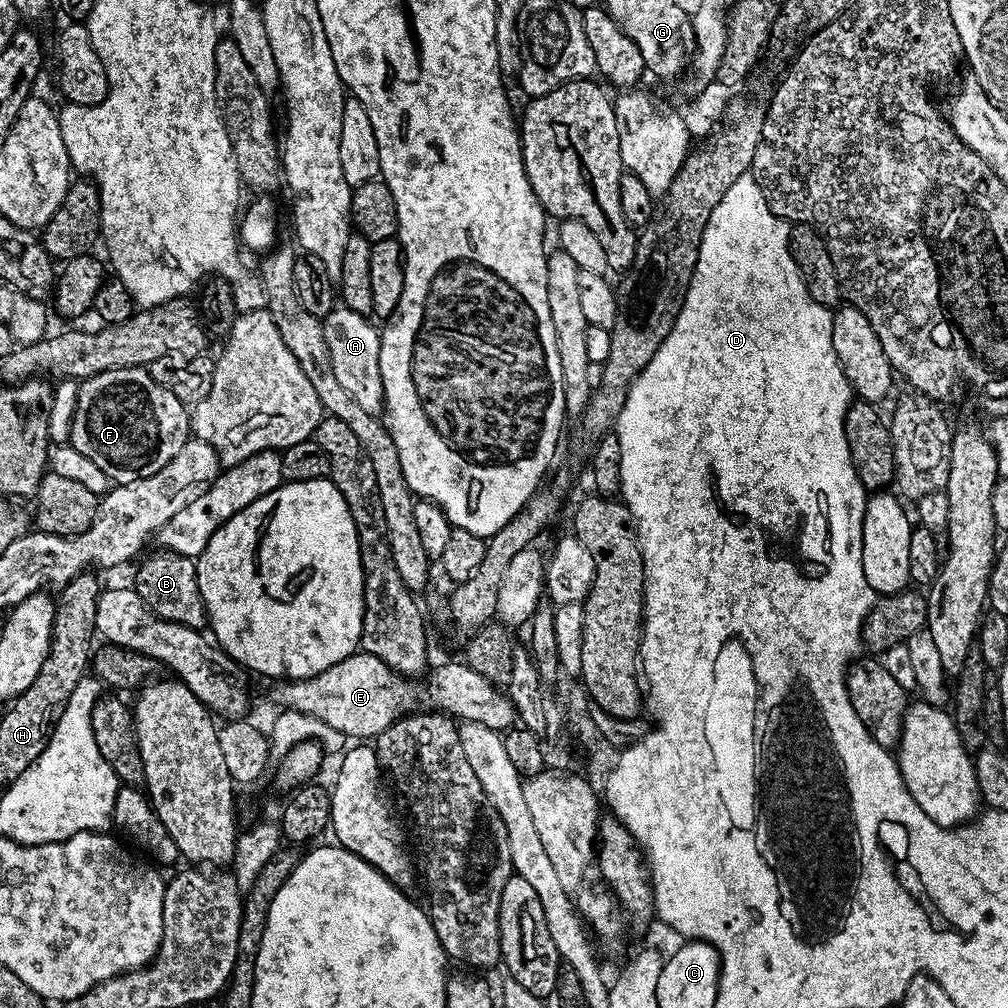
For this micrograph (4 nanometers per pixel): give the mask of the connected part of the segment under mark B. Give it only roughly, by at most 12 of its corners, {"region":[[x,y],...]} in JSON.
{"region":[[167,550],[139,561],[137,594],[158,618],[203,629],[196,560]]}

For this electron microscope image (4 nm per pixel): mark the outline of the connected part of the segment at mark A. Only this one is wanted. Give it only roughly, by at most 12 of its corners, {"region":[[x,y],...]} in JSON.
{"region":[[345,306],[322,323],[338,383],[384,411],[381,329]]}

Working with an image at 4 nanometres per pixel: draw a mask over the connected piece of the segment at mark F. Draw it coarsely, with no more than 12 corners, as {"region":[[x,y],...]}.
{"region":[[147,367],[79,381],[70,443],[109,481],[158,474],[189,409]]}

